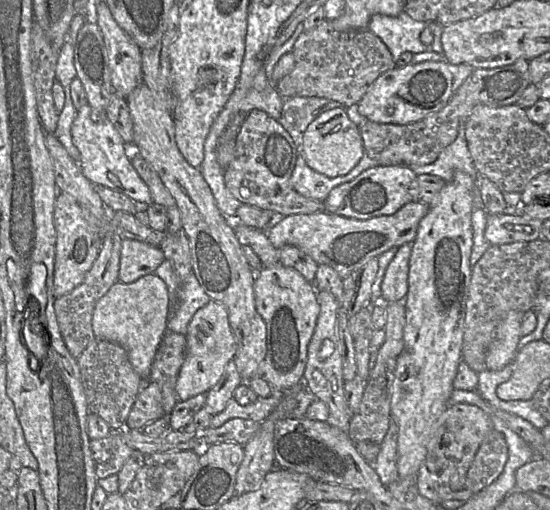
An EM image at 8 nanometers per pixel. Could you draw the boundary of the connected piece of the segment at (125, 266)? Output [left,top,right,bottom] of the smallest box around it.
[118,238,165,283]

